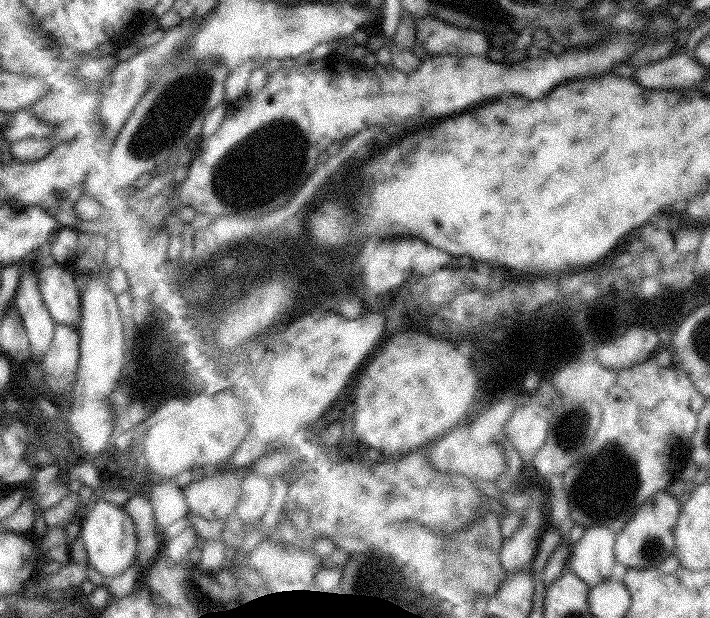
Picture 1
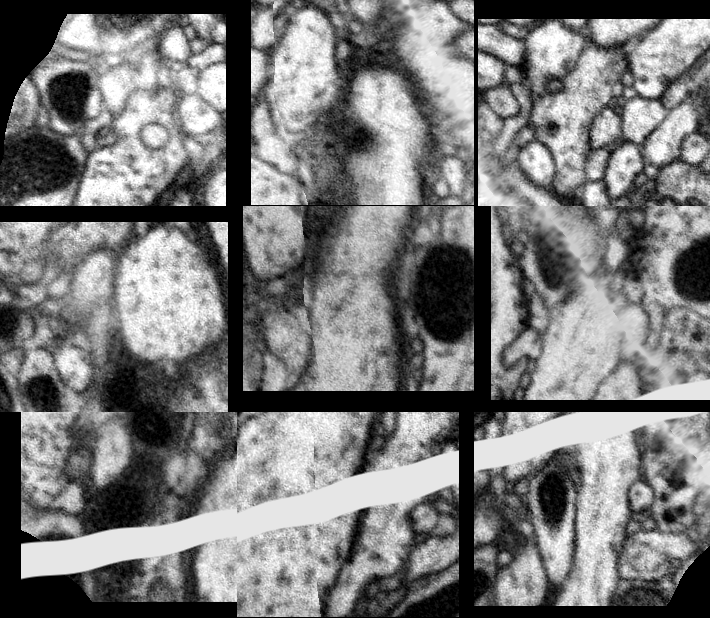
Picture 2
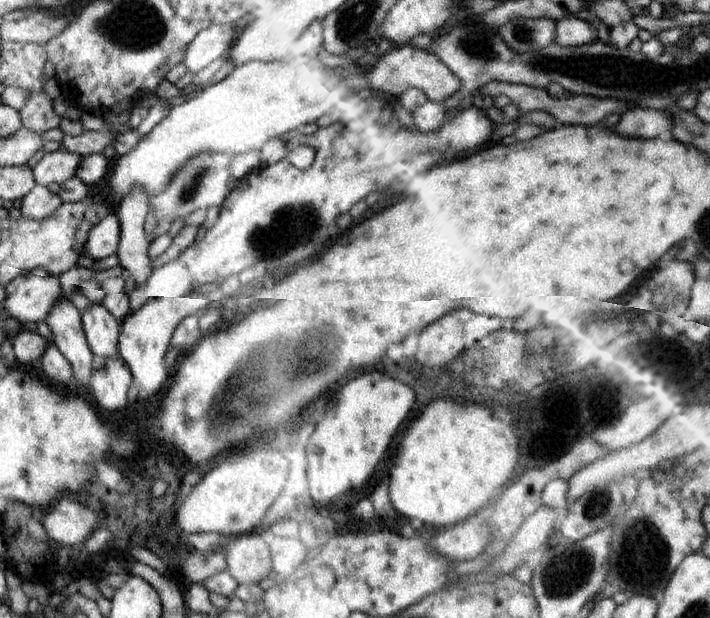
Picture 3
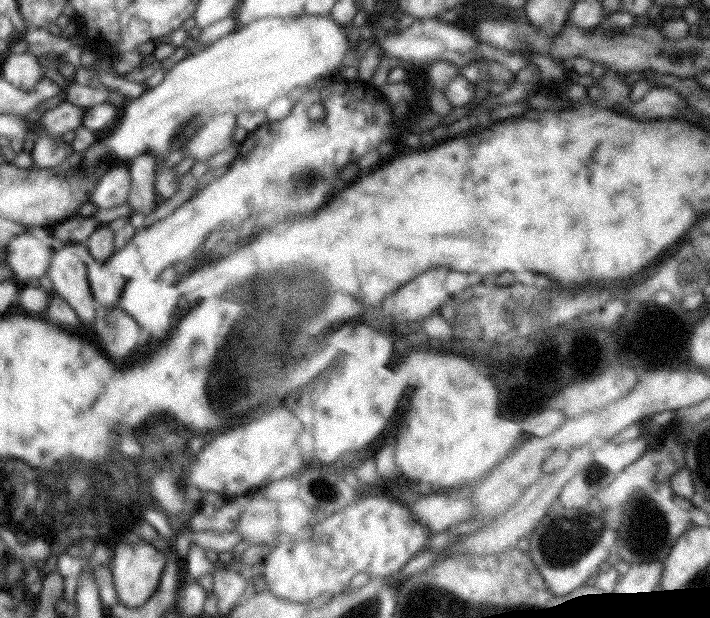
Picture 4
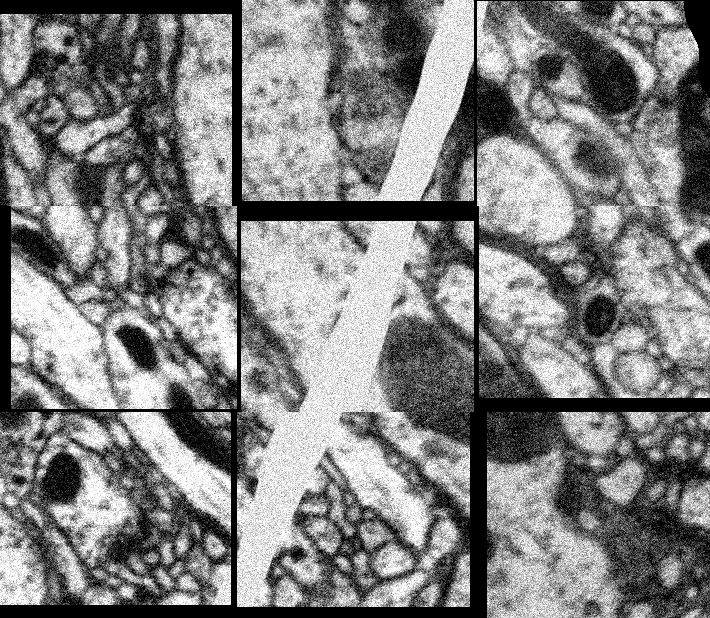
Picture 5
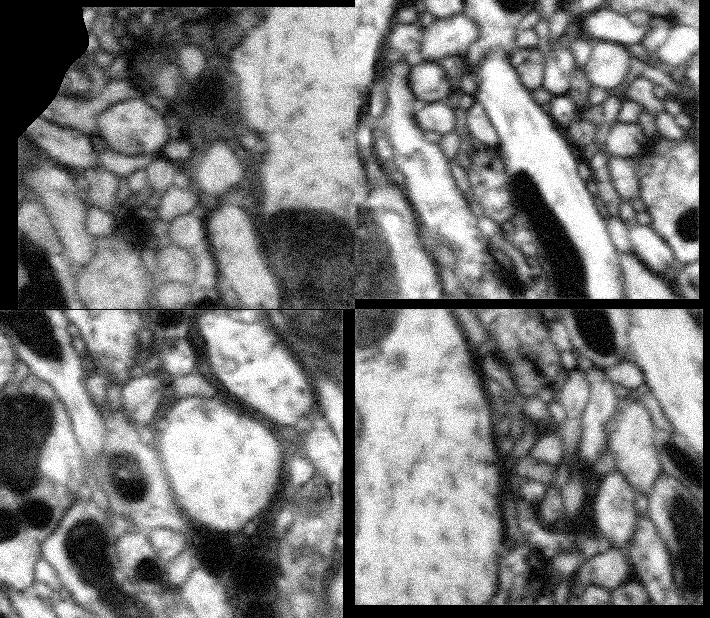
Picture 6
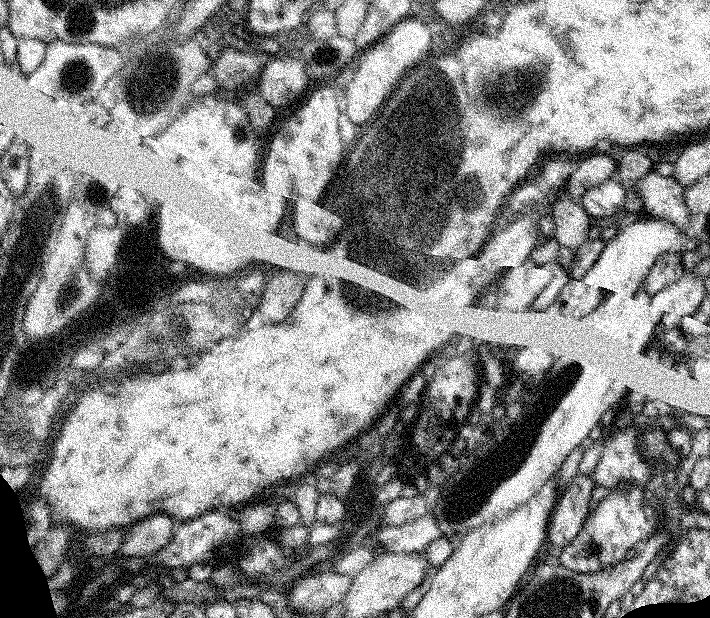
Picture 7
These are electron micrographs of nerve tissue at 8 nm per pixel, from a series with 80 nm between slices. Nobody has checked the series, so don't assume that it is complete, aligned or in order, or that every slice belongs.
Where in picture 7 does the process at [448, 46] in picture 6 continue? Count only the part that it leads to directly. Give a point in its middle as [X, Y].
[660, 194]

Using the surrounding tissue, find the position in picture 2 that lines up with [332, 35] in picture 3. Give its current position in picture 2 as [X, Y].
[553, 483]

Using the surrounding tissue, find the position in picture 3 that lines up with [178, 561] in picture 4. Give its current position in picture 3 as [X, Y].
[179, 603]

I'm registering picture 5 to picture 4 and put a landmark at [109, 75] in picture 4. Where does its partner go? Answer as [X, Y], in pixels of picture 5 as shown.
[170, 530]

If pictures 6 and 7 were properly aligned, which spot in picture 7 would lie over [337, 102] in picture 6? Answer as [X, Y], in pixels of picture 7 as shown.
[572, 92]

